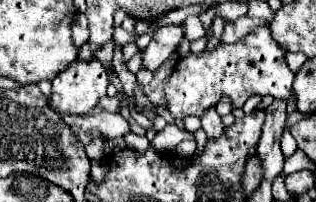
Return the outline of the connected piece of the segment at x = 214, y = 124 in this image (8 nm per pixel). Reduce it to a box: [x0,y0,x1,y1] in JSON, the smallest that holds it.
[202,109,224,139]

